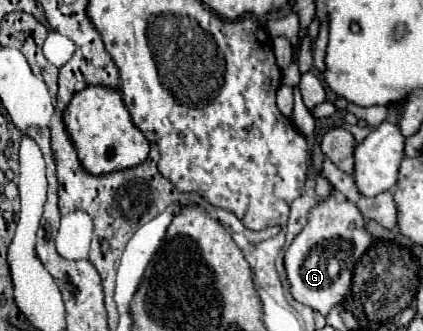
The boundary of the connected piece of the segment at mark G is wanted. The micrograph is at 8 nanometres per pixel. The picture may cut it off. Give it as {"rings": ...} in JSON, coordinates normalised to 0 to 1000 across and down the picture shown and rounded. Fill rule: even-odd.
{"rings":[[[783,583],[730,637],[730,668],[697,728],[674,758],[674,813],[688,855],[688,885],[716,921],[773,952],[792,915],[806,915],[830,873],[839,789],[868,758],[882,716],[863,692],[863,662],[849,631]]]}

